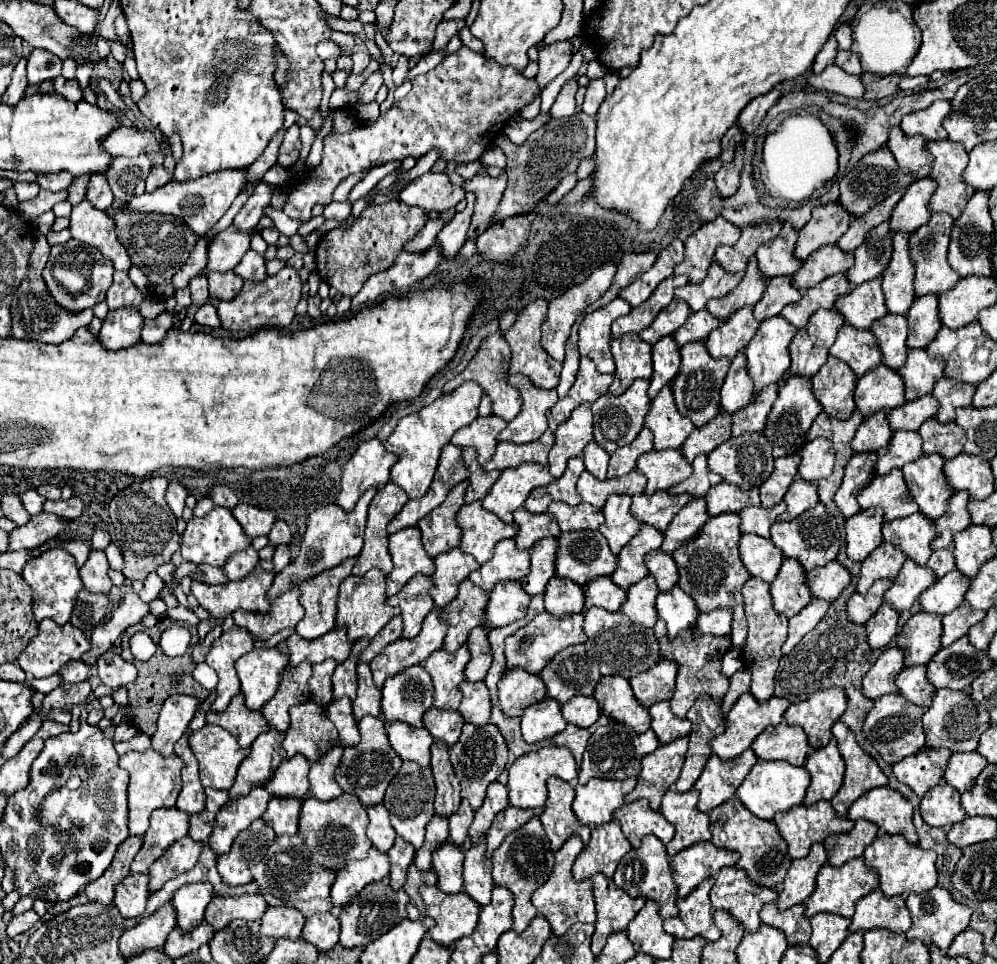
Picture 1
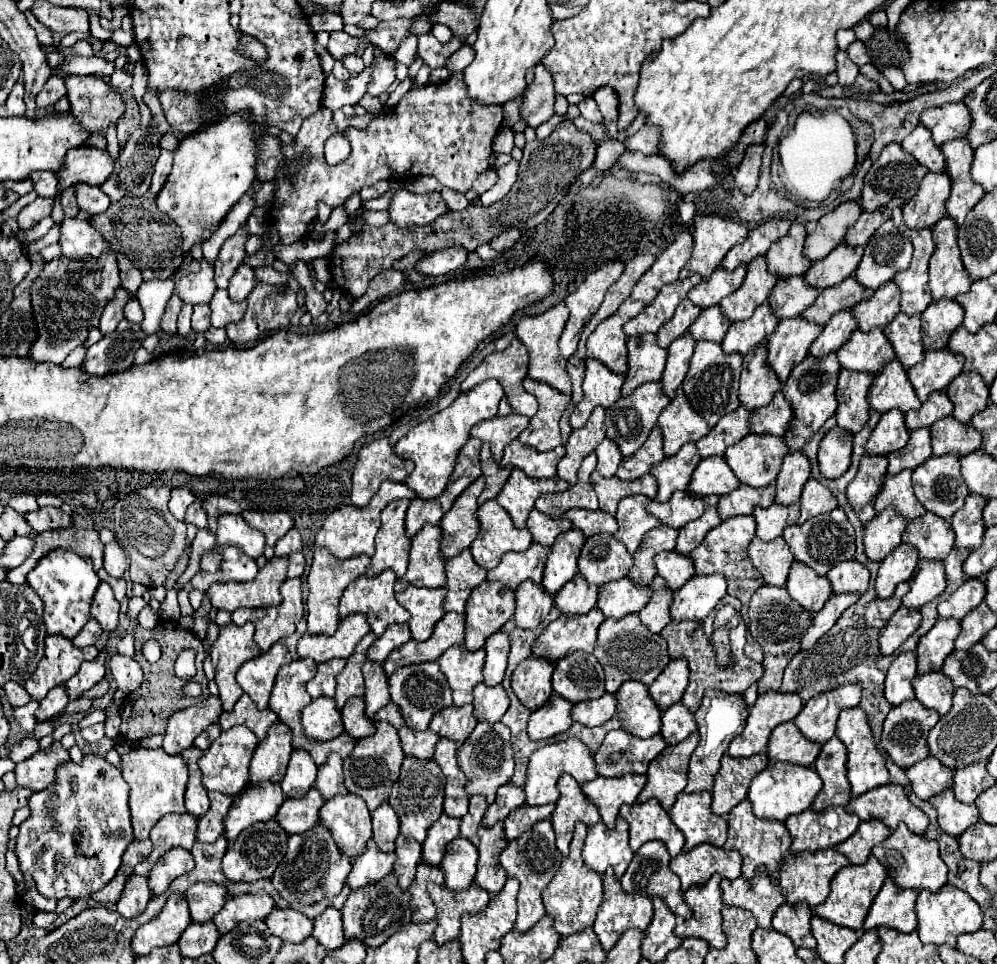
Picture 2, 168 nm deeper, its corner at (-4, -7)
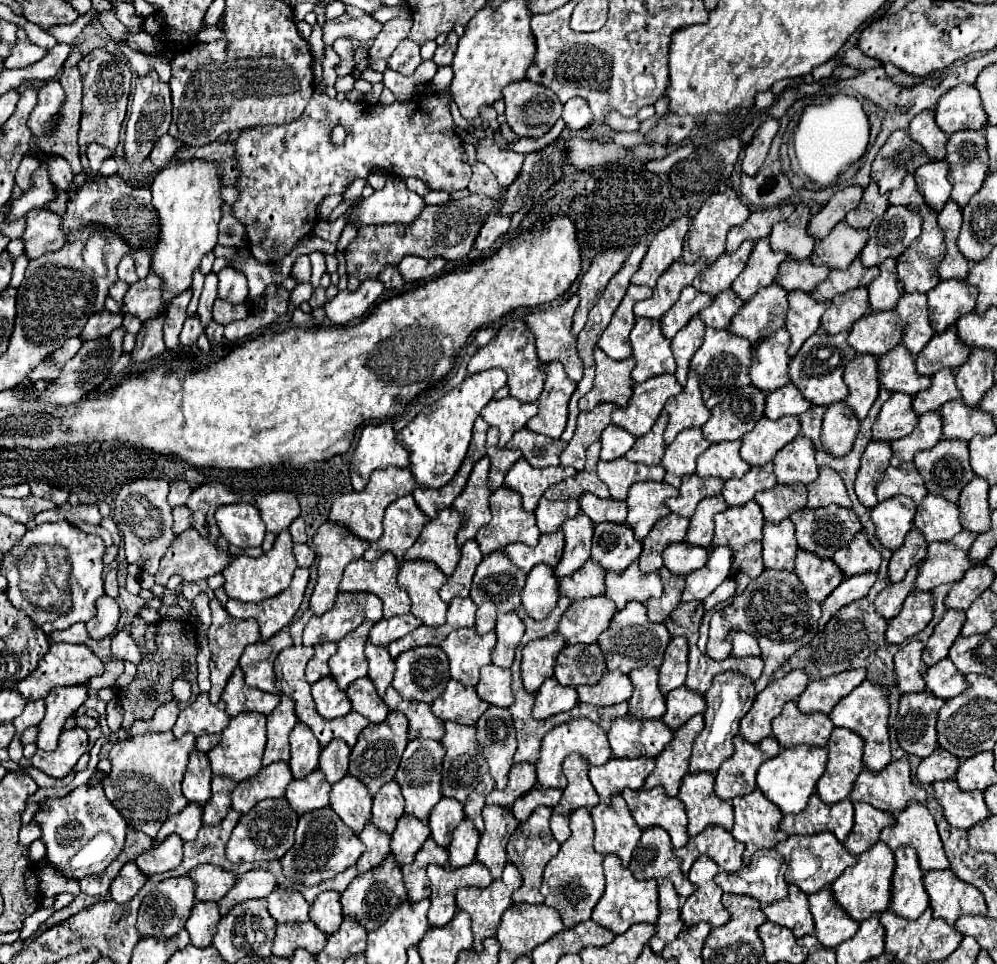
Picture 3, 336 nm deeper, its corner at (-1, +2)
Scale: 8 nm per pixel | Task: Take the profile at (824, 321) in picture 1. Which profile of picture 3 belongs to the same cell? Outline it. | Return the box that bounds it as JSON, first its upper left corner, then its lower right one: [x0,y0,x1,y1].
[821,287,869,335]

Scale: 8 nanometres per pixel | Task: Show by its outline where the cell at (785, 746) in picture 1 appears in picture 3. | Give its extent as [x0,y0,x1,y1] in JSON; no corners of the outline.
[773,701,835,747]

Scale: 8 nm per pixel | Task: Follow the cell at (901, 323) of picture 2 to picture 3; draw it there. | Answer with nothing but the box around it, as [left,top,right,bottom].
[895,293,935,355]

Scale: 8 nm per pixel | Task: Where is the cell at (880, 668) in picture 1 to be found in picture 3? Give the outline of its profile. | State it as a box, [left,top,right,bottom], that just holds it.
[895,641,927,693]

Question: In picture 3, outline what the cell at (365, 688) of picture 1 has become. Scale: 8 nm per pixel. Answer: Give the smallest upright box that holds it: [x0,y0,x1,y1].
[365,641,395,697]

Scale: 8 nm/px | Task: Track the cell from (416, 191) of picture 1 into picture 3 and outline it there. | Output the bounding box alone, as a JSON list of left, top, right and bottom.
[347,175,425,229]

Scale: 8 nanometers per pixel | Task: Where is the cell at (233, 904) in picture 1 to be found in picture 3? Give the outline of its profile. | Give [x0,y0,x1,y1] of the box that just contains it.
[219,869,277,915]

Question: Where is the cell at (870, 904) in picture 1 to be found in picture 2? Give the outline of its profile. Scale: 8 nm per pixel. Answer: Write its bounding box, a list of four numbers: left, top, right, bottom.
[862,880,918,932]

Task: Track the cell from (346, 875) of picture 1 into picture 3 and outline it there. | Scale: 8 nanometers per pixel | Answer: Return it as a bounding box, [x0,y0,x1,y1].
[357,821,391,873]

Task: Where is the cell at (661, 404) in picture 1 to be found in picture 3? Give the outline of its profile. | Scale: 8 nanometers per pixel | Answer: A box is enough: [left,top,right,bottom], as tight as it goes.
[665,371,711,443]

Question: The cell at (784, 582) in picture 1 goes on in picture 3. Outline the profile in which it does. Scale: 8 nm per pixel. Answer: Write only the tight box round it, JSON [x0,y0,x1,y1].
[795,551,843,601]

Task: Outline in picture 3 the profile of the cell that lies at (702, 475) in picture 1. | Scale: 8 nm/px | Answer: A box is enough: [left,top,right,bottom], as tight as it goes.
[697,441,751,479]

